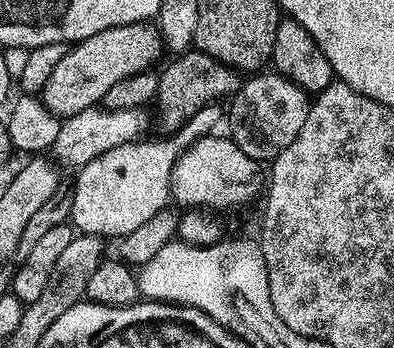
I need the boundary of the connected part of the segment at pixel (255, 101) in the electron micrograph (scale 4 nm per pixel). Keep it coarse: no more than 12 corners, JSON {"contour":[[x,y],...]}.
{"contour":[[260,72],[230,103],[230,138],[256,162],[295,140],[312,102]]}

